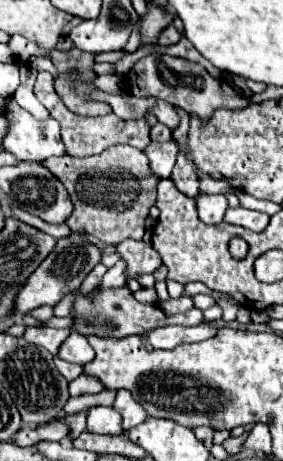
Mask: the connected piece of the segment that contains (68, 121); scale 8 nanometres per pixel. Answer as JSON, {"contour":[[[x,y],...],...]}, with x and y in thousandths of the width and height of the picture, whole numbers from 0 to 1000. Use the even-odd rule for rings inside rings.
{"contour":[[[141,154],[134,158],[134,171],[127,171],[127,189],[120,189],[120,206],[134,210],[134,219],[170,236],[177,254],[198,258],[219,275],[219,306],[233,315],[233,328],[240,336],[254,341],[318,341],[318,336],[346,336],[360,332],[367,323],[396,319],[396,315],[466,315],[481,323],[516,323],[523,310],[530,310],[530,267],[495,254],[495,258],[424,258],[410,254],[403,245],[382,245],[382,249],[353,249],[353,254],[290,254],[290,249],[269,249],[254,245],[226,219],[205,210],[198,193],[191,193],[191,171],[177,158],[163,154]]]}

